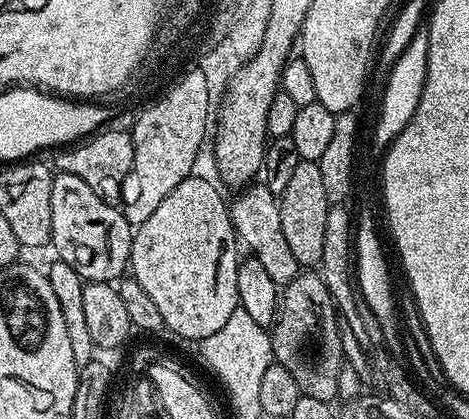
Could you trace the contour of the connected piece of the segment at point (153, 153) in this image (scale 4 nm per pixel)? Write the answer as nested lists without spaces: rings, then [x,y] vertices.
[[[193,70],[184,73],[155,104],[137,113],[132,129],[134,161],[120,201],[122,213],[131,226],[148,222],[152,210],[156,210],[156,206],[160,206],[160,202],[164,202],[164,198],[168,198],[168,194],[172,194],[172,190],[195,171],[198,151],[205,140],[207,143],[208,129],[212,124],[210,103],[212,97],[204,74]]]

